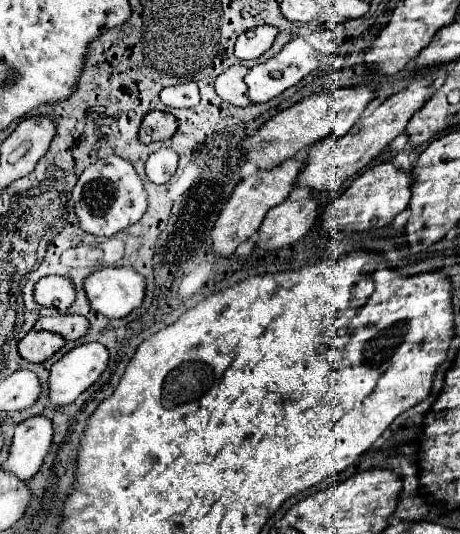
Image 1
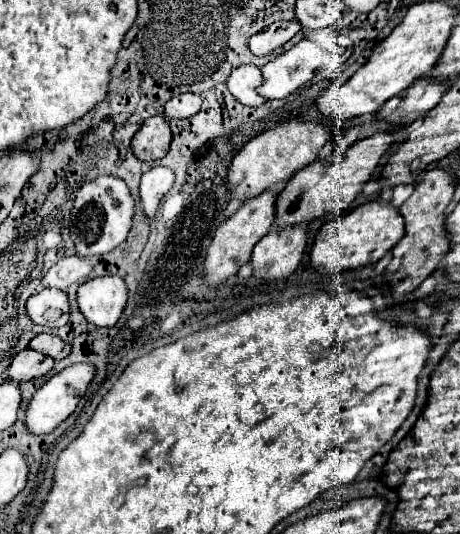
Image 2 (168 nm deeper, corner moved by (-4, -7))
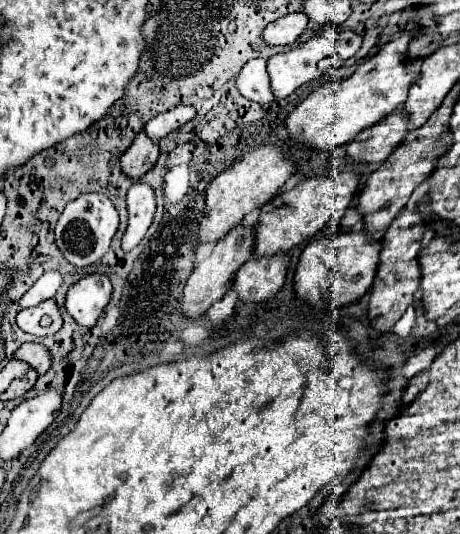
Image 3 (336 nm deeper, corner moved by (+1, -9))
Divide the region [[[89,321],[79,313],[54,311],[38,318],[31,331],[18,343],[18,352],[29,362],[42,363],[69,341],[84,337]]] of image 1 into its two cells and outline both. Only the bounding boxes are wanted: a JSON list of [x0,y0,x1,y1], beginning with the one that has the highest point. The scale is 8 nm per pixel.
[[33,310,89,342],[18,328,67,363]]

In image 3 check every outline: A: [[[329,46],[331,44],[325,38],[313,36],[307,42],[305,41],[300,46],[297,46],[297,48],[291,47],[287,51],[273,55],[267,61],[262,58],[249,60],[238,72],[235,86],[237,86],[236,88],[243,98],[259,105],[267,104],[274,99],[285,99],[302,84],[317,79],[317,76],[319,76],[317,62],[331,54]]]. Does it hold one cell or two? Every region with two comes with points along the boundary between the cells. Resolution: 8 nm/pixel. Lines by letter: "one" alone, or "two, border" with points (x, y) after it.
A: two, border (267, 61), (265, 67), (271, 88), (270, 92), (275, 98)

